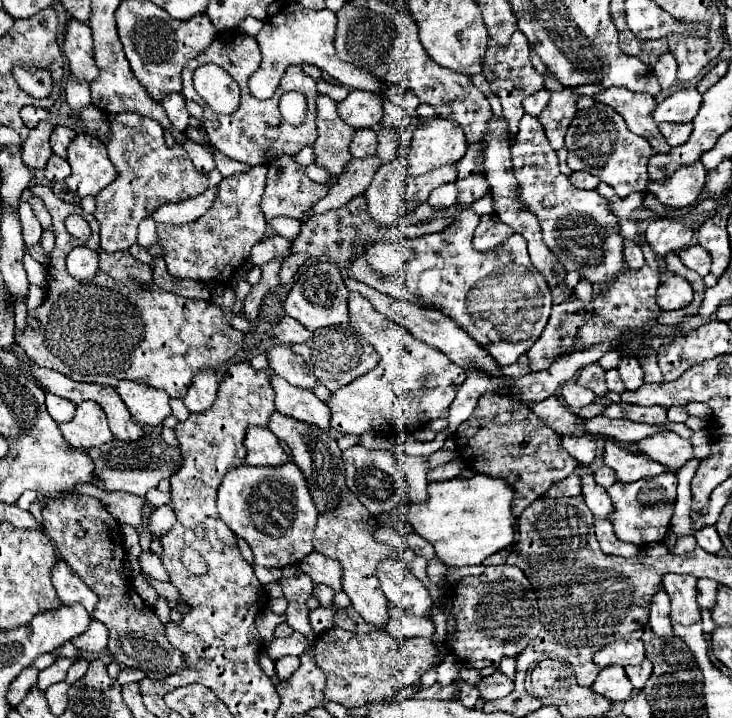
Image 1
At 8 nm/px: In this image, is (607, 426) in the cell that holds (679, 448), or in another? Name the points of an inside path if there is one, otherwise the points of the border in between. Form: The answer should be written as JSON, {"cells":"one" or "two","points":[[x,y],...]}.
{"cells":"two","points":[[637,443],[639,442],[639,440],[649,439],[649,436],[654,436],[658,433],[664,432],[667,428]]}

